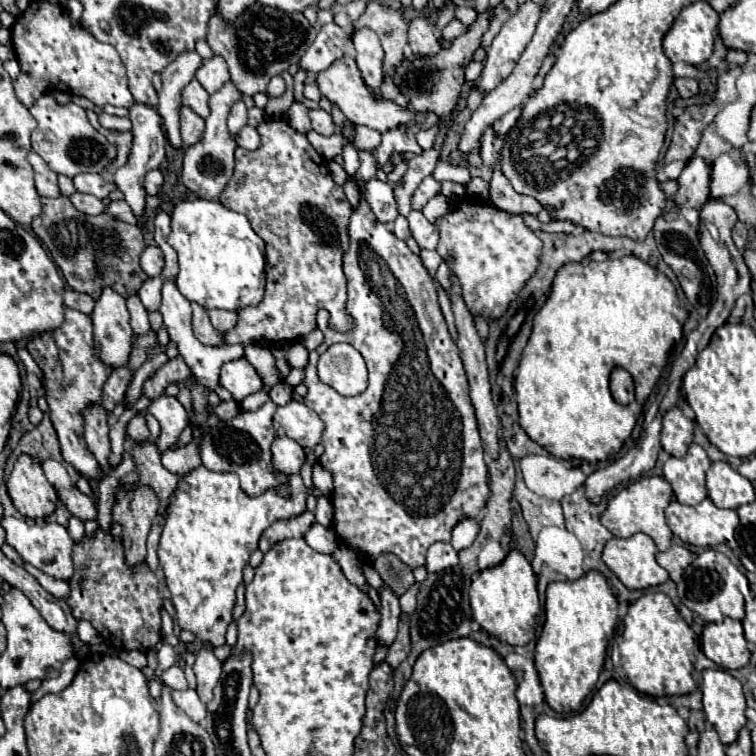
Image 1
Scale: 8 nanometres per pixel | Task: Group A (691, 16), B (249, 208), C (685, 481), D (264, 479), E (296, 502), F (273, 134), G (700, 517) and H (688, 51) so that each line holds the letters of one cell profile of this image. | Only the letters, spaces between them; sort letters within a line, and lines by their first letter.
A H
B F
C
D
E
G

